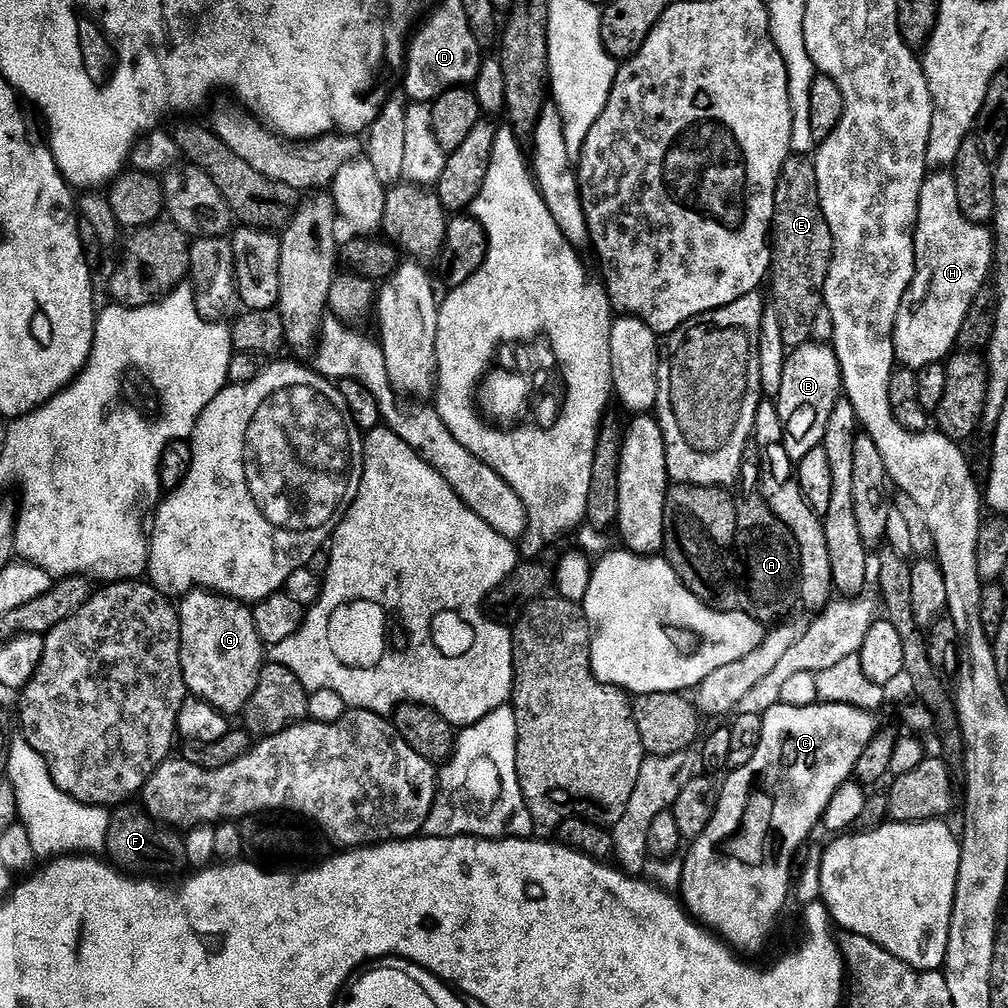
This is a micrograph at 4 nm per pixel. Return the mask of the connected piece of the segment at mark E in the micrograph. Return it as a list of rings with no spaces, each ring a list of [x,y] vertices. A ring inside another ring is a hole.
[[[802,154],[789,155],[782,166],[782,175],[775,188],[775,218],[770,233],[772,262],[770,281],[772,288],[772,312],[777,316],[782,330],[782,342],[788,350],[800,348],[813,339],[813,328],[816,314],[824,305],[826,278],[833,254],[833,235],[830,234],[829,223],[821,208],[821,196],[818,194],[817,170],[815,161]]]

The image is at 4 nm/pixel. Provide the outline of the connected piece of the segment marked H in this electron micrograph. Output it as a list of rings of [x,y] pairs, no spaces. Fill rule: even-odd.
[[[940,170],[935,174],[929,175],[925,179],[922,190],[920,191],[920,197],[918,198],[918,218],[916,219],[916,273],[914,278],[910,282],[910,286],[906,290],[906,294],[902,298],[902,306],[898,306],[898,318],[896,319],[896,325],[894,326],[894,346],[896,347],[896,359],[905,368],[911,368],[913,370],[919,370],[930,366],[931,364],[938,364],[947,361],[949,357],[953,355],[954,349],[957,347],[960,339],[960,331],[962,330],[962,322],[966,318],[966,314],[970,310],[970,306],[974,302],[974,298],[979,292],[985,291],[987,282],[990,280],[990,273],[994,268],[994,236],[991,231],[983,224],[975,224],[970,222],[962,214],[962,210],[958,206],[958,194],[956,193],[956,187],[954,186],[954,178],[951,171]]]

